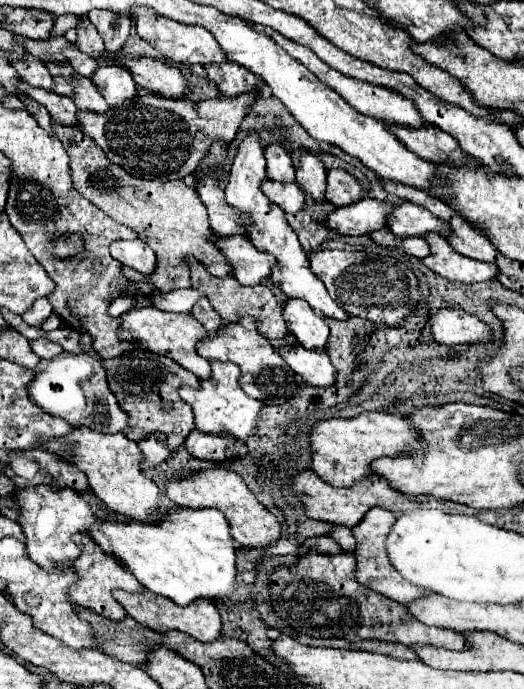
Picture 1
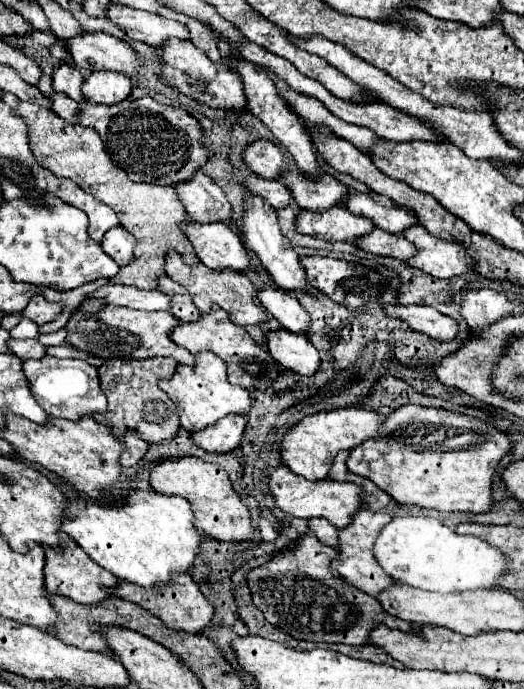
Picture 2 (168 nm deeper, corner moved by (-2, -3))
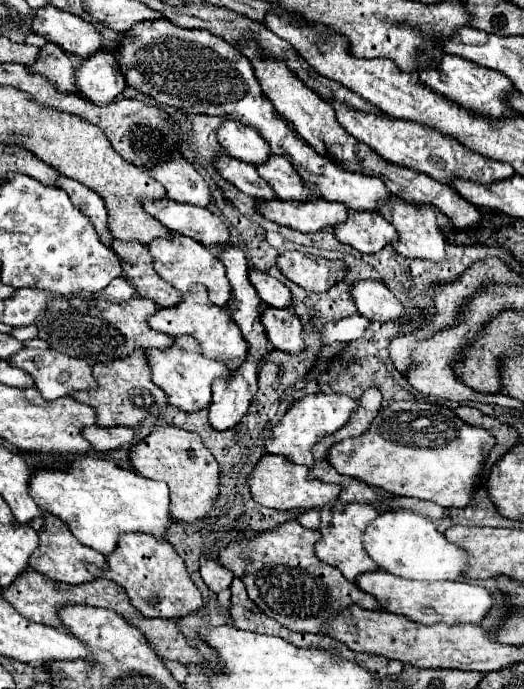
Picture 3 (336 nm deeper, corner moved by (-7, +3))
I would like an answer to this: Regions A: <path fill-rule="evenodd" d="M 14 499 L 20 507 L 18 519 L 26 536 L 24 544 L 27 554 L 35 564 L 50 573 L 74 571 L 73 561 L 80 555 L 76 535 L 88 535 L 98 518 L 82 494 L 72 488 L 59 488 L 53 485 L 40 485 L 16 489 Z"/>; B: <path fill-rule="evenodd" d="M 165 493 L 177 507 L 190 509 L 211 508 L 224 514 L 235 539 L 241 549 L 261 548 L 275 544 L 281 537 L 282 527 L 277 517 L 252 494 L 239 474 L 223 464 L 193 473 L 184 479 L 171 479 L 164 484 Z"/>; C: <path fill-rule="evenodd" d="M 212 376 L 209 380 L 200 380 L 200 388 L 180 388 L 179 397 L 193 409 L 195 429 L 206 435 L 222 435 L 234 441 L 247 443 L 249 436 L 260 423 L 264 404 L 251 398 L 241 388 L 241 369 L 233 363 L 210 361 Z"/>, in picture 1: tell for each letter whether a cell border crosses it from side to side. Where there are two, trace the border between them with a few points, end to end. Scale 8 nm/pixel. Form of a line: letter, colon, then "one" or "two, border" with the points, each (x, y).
A: one
B: one
C: one

